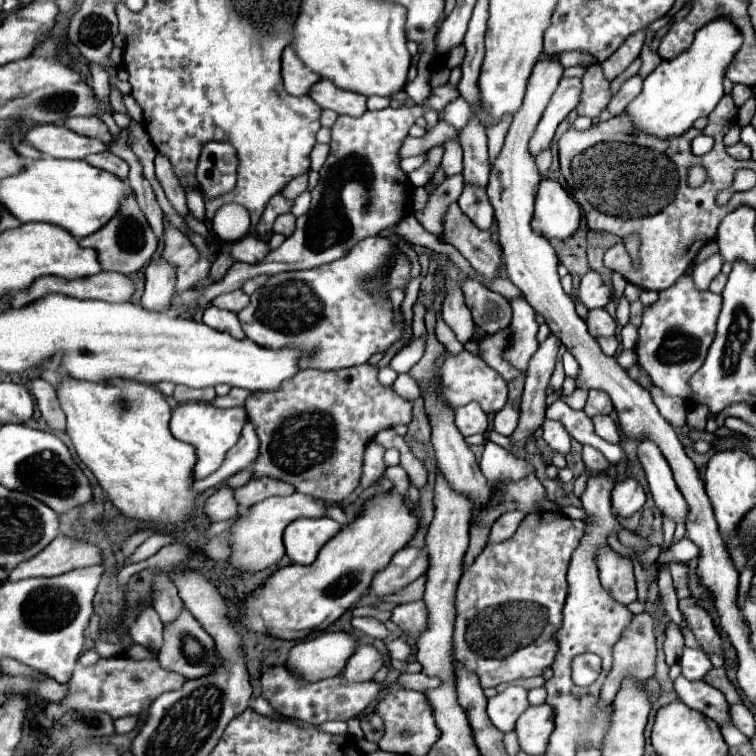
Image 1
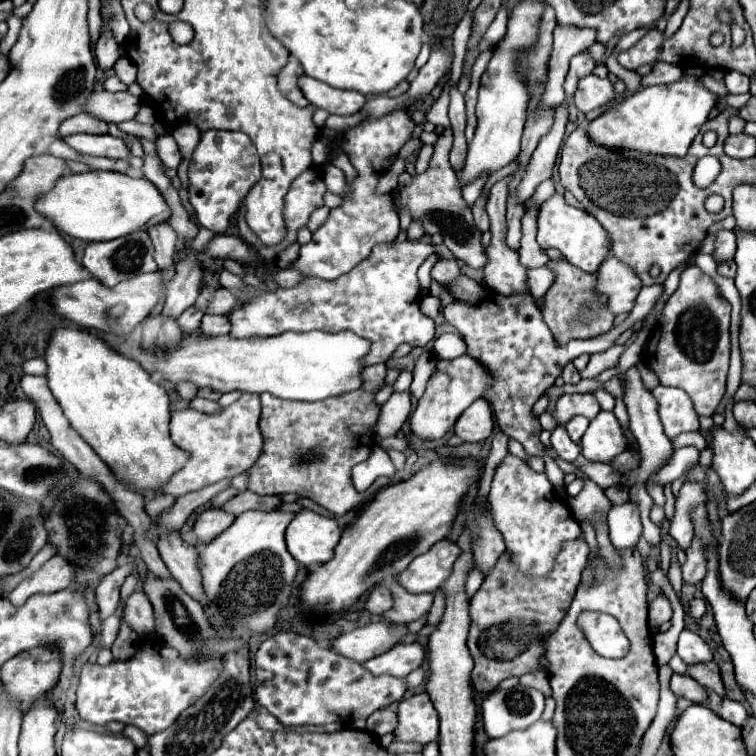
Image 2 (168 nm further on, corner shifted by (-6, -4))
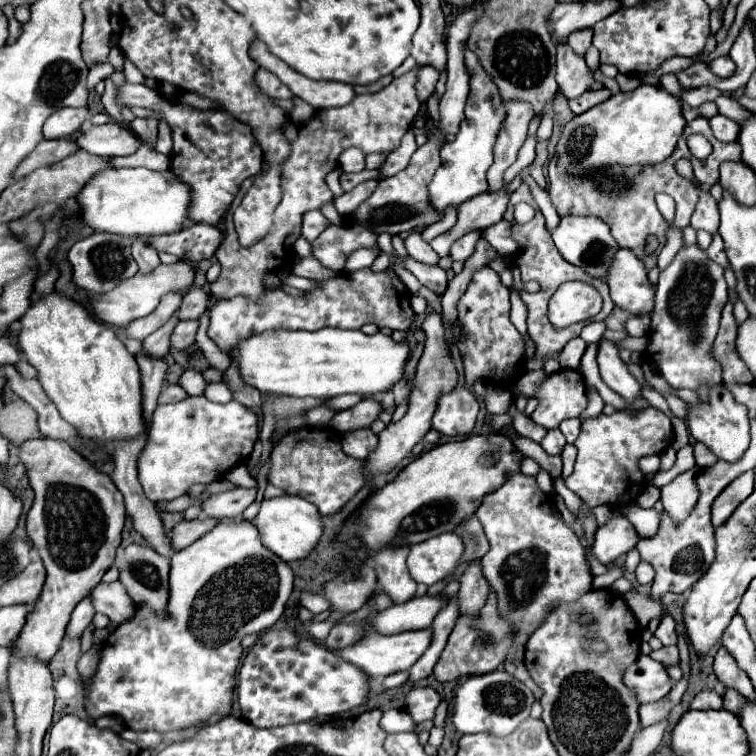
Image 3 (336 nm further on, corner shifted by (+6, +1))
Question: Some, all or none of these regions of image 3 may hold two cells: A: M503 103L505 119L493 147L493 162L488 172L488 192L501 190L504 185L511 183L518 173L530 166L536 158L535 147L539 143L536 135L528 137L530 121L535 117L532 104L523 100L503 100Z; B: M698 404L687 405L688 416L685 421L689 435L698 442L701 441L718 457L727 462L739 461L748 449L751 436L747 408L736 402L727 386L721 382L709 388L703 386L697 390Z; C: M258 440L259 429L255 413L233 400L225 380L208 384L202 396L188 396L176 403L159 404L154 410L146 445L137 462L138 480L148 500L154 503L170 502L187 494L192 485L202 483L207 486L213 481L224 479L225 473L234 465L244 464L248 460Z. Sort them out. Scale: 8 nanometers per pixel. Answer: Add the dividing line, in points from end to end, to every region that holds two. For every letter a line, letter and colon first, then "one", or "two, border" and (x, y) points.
A: two, border (528, 137), (519, 148), (513, 163), (503, 173), (503, 185)
B: one
C: two, border (203, 396), (223, 404), (232, 400)

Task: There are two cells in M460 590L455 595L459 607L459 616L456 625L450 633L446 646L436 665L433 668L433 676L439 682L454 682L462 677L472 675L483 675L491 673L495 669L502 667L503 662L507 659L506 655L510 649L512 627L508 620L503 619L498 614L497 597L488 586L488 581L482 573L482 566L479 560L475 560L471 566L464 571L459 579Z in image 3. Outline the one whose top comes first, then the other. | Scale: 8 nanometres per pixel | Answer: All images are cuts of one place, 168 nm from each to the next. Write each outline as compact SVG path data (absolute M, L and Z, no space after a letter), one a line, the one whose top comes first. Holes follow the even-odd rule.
M475 560L464 571L459 579L460 590L455 595L459 607L459 616L479 616L480 610L486 604L489 592L488 581L482 573L479 560Z
M490 591L479 616L458 616L446 646L434 665L433 676L439 682L454 682L466 676L491 673L502 667L507 659L511 634L513 634L511 624L498 614L496 594Z

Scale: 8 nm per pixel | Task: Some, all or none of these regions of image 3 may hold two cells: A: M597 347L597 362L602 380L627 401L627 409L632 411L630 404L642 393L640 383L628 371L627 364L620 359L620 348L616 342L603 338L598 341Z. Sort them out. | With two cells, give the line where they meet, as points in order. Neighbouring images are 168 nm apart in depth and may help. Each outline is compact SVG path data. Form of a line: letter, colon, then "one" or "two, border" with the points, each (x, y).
A: one

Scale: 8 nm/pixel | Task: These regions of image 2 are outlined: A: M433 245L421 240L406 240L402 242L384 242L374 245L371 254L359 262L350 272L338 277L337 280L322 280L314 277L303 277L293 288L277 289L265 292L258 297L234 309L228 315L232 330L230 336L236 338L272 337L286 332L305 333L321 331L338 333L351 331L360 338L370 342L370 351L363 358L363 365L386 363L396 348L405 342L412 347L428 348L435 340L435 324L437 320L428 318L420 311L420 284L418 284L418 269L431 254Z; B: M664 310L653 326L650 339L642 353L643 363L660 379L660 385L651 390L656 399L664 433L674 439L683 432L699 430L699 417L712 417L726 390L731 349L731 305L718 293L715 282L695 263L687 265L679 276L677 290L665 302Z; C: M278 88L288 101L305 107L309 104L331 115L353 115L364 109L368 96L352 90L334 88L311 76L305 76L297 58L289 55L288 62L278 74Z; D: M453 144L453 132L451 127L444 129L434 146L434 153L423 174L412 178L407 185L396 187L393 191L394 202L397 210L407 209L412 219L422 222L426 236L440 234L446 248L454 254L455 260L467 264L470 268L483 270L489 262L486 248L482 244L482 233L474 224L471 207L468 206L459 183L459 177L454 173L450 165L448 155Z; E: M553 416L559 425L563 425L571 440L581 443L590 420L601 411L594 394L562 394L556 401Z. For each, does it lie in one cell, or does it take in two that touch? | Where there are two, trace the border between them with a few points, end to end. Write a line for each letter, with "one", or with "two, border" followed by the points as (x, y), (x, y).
A: one
B: two, border (660, 385), (679, 387), (689, 398), (698, 417)
C: two, border (303, 75), (298, 79), (297, 83), (309, 103)
D: one
E: two, border (589, 420), (583, 415), (575, 415), (563, 425)

